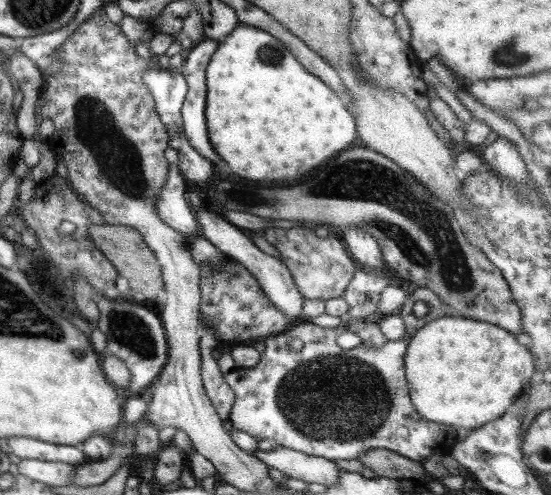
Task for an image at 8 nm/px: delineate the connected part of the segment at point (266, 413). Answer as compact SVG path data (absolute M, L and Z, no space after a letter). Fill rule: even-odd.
M416 288L412 293L407 294L398 314L402 319L405 333L399 339L390 342L380 332L377 321L371 319L342 323L340 329L317 327L306 320L303 324L284 330L281 334L267 337L264 341L265 349L261 352L255 367L234 366L227 373L222 374L225 383L234 393L227 420L232 423L233 428L248 433L257 441L273 439L281 447L331 461L333 458L363 456L363 453L369 450L391 451L420 463L431 455L450 453L457 441L456 428L445 427L441 423L429 423L425 418L419 417L410 402L407 382L404 378L403 354L407 342L420 327L432 319L459 317L459 314L455 314L455 311L445 306L437 295L425 288ZM415 301L423 301L429 309L424 317L417 318L413 315L412 306ZM340 330L356 333L360 339L359 345L349 349L337 346L335 339ZM292 337L303 343L300 351L289 350L287 343Z

